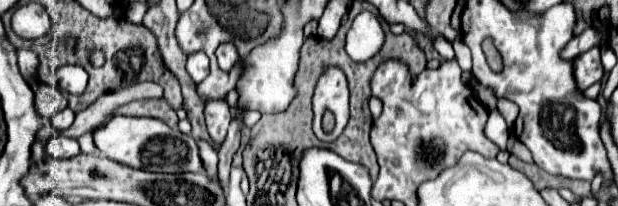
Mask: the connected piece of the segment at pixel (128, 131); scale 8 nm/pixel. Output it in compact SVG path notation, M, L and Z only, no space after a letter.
M116 114L104 126L92 132L94 146L110 160L120 164L148 170L148 172L200 172L202 160L198 156L198 146L192 136L180 130L170 130L162 120L156 118L132 118Z

